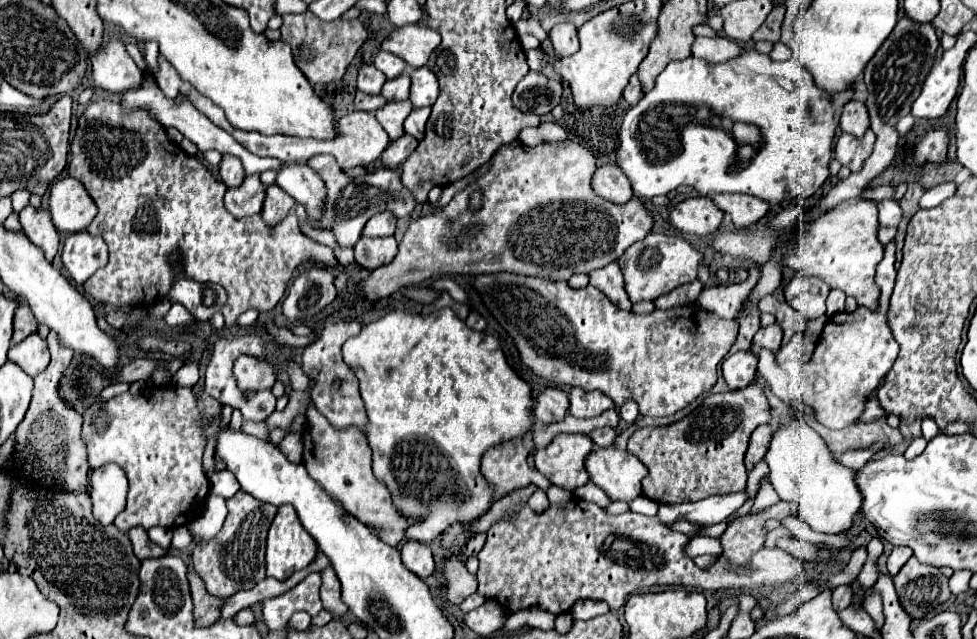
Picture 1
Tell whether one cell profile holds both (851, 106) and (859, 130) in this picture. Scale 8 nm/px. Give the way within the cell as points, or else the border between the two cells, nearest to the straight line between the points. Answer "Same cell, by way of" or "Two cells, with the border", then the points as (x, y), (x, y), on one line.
Same cell, by way of (860, 108)

